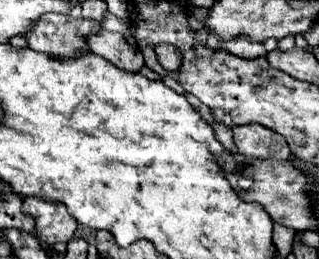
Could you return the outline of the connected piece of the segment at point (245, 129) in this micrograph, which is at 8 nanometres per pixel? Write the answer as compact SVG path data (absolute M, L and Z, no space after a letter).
M240 124L234 130L234 142L238 150L248 158L264 158L264 160L288 160L290 148L288 142L264 128L262 124Z

